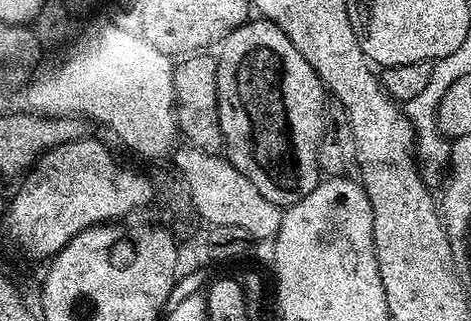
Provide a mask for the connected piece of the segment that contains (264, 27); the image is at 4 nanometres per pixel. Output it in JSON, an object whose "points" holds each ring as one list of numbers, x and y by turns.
{"points":[[247,20,227,35,218,58,218,111,224,132,225,157,241,174,256,184,256,192,275,202,279,208,295,206,320,181,318,149,326,135,328,91,320,76,296,52,296,44,274,22]]}

